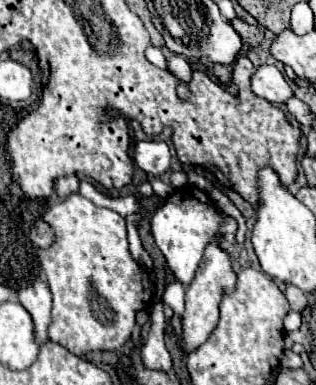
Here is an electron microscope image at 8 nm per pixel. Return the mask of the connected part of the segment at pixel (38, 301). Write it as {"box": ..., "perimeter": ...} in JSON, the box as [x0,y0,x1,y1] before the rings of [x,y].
{"box":[19,276,51,342],"perimeter":[[[37,276],[27,288],[19,290],[19,302],[33,316],[37,340],[47,342],[47,328],[51,322],[51,290],[43,276]]]}

